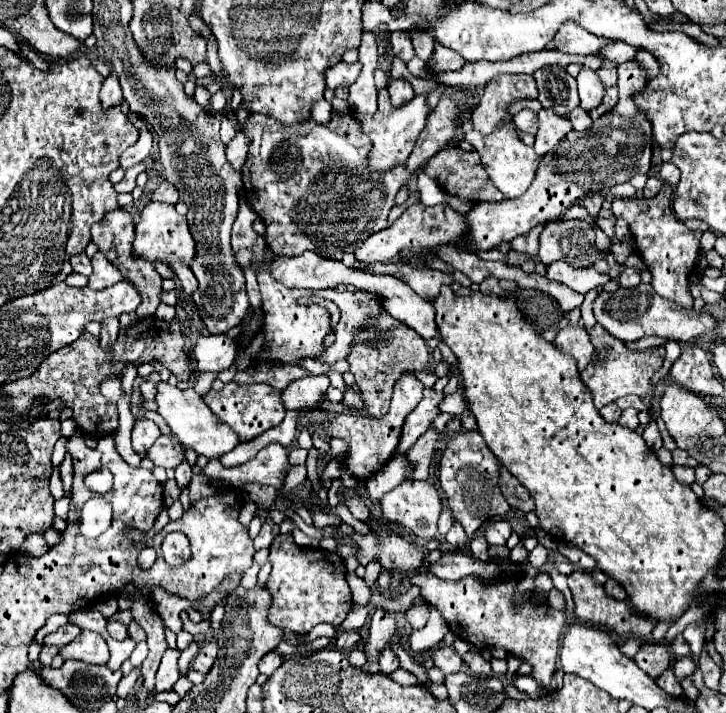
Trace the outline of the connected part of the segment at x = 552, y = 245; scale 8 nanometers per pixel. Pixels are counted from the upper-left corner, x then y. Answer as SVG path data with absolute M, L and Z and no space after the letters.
M572 219L548 223L544 227L538 257L544 265L560 259L576 269L582 269L592 267L598 259L608 257L608 253L598 251L594 243L594 229L586 221Z

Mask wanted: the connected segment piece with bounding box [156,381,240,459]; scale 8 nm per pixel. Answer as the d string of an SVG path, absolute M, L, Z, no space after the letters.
M160 381L156 385L156 405L158 405L158 413L170 425L172 433L180 439L180 443L192 447L200 455L206 455L208 459L222 457L240 443L238 435L206 407L202 397L194 389L178 389L168 381Z

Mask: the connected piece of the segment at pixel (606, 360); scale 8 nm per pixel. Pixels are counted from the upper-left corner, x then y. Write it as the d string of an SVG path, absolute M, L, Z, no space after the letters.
M594 325L588 331L588 335L590 335L590 341L594 343L594 347L598 351L598 363L596 365L588 365L584 371L580 371L580 377L586 383L586 387L592 391L596 409L602 409L604 405L616 401L622 395L634 393L634 395L642 397L651 417L651 422L645 426L642 437L646 441L646 445L652 447L652 451L658 451L662 447L662 437L655 421L656 414L652 410L654 397L654 393L652 393L652 375L662 367L664 347L650 347L650 349L644 349L644 351L630 351L628 347L624 347L622 341L614 339L600 325Z

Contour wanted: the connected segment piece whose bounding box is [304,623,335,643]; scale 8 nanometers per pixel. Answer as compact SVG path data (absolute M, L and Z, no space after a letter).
M321 623L316 625L311 633L306 635L306 639L304 639L304 643L310 643L310 641L314 641L319 637L328 637L334 638L335 636L335 629L332 625L327 623Z

